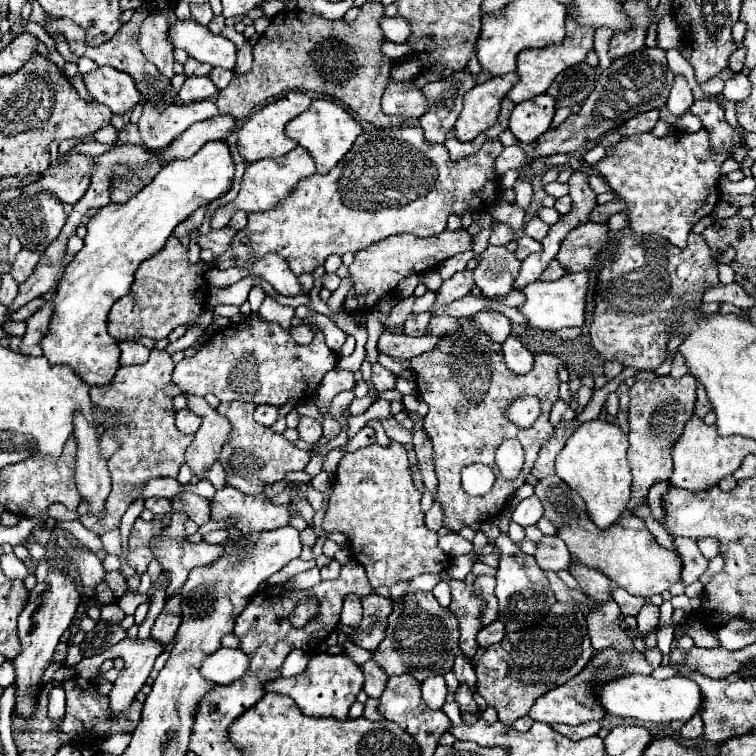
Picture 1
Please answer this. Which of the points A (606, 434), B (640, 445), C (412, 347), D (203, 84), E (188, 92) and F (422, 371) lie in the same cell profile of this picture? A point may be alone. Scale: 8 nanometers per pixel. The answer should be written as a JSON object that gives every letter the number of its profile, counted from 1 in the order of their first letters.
{"A":1,"B":2,"C":3,"D":4,"E":4,"F":5}

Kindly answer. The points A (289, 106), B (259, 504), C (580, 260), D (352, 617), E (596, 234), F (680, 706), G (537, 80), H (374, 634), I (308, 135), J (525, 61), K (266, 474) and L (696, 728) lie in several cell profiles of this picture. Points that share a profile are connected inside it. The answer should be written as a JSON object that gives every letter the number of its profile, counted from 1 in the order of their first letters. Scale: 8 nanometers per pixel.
{"A":1,"B":2,"C":3,"D":4,"E":3,"F":5,"G":6,"H":7,"I":8,"J":6,"K":9,"L":10}

